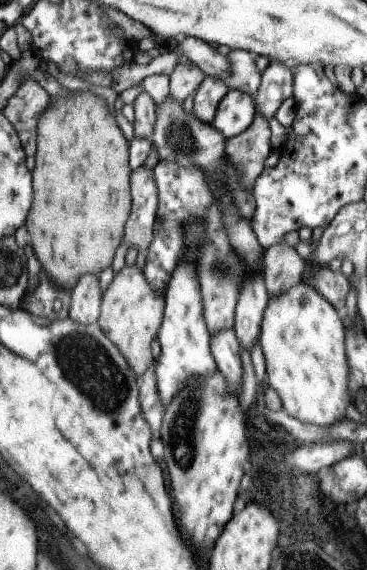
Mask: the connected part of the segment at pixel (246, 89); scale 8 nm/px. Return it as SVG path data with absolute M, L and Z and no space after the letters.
M230 49L226 54L228 61L228 75L222 77L220 81L228 87L228 89L242 91L252 99L256 96L260 72L256 69L255 60L256 54L242 49Z

